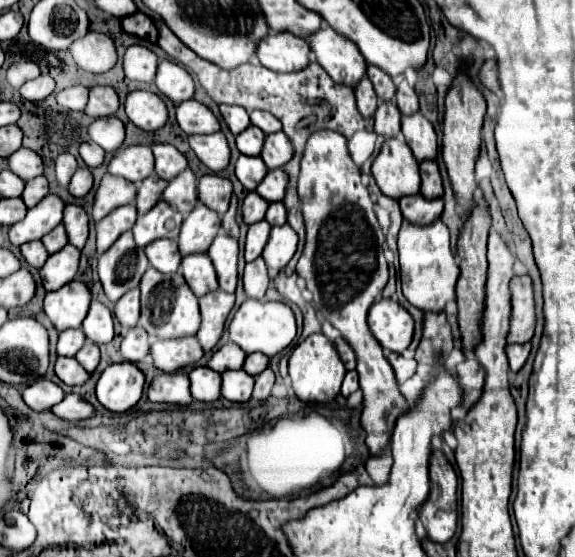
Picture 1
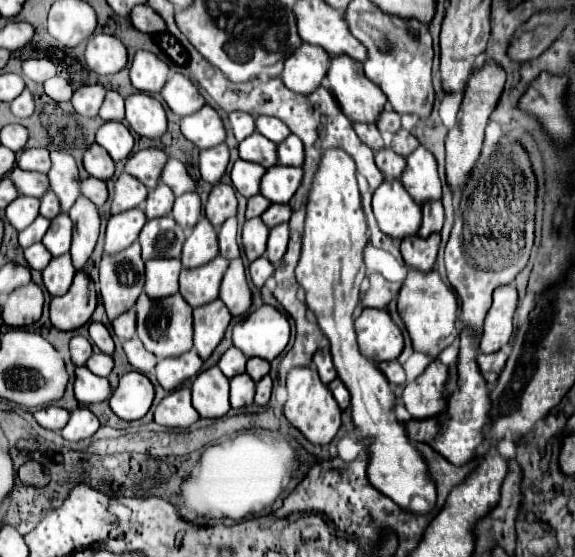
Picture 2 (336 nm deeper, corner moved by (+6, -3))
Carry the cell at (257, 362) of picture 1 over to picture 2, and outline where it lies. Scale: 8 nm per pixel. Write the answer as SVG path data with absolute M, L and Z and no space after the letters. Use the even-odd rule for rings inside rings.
M253 357L247 361L247 373L251 375L251 379L257 383L259 379L263 379L269 373L269 361Z

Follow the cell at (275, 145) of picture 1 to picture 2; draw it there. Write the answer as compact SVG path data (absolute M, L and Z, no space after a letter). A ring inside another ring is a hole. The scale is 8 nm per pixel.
M289 135L283 143L279 143L277 151L279 151L281 165L291 165L291 167L303 165L305 153L303 153L303 143L297 139L297 135Z

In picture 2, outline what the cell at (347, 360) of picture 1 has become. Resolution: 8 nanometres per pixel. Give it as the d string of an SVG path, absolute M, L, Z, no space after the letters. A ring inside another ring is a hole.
M319 349L313 357L313 367L317 369L321 381L327 385L337 377L337 371L333 367L333 359L331 359L331 351L329 349Z

